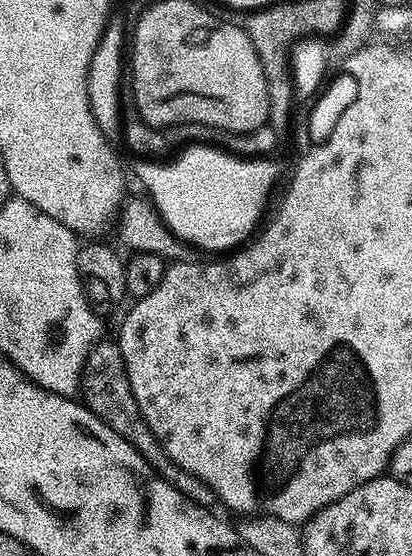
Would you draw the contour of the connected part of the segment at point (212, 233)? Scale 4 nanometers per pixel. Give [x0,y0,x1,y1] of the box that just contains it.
[133,145,280,252]

